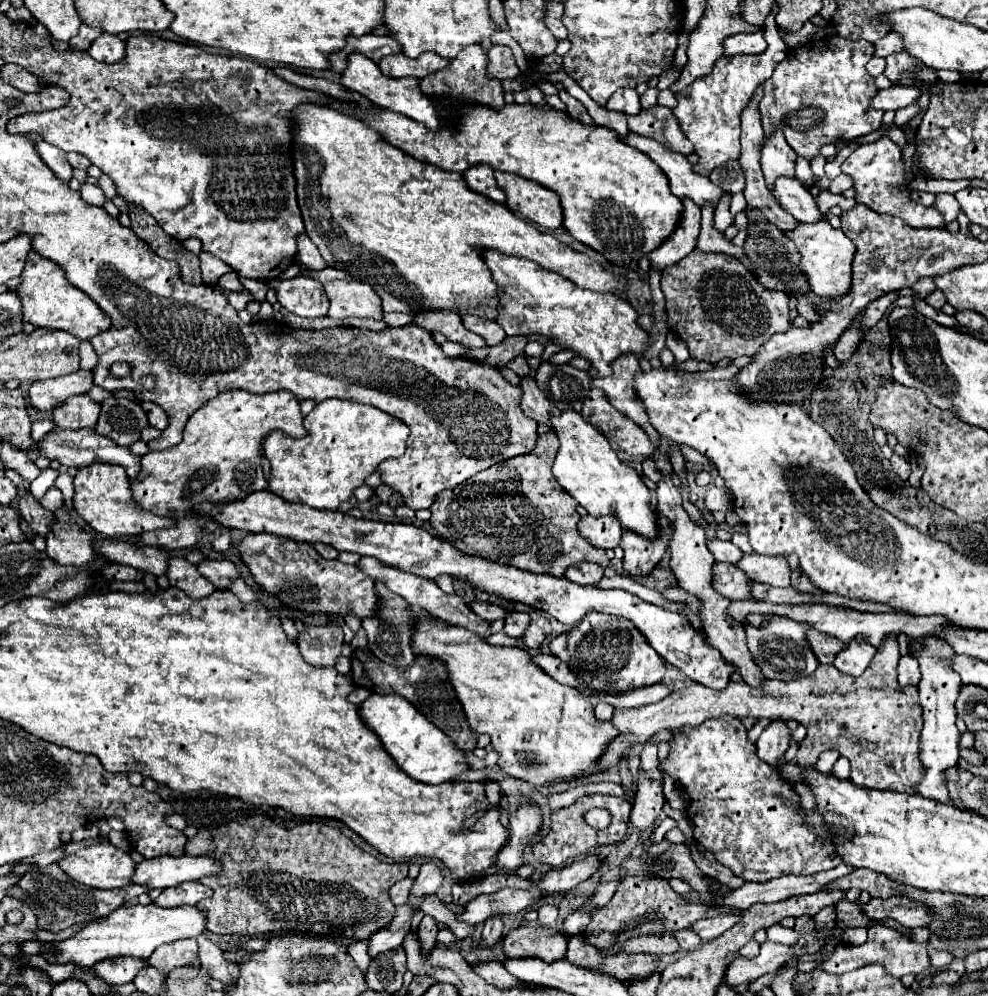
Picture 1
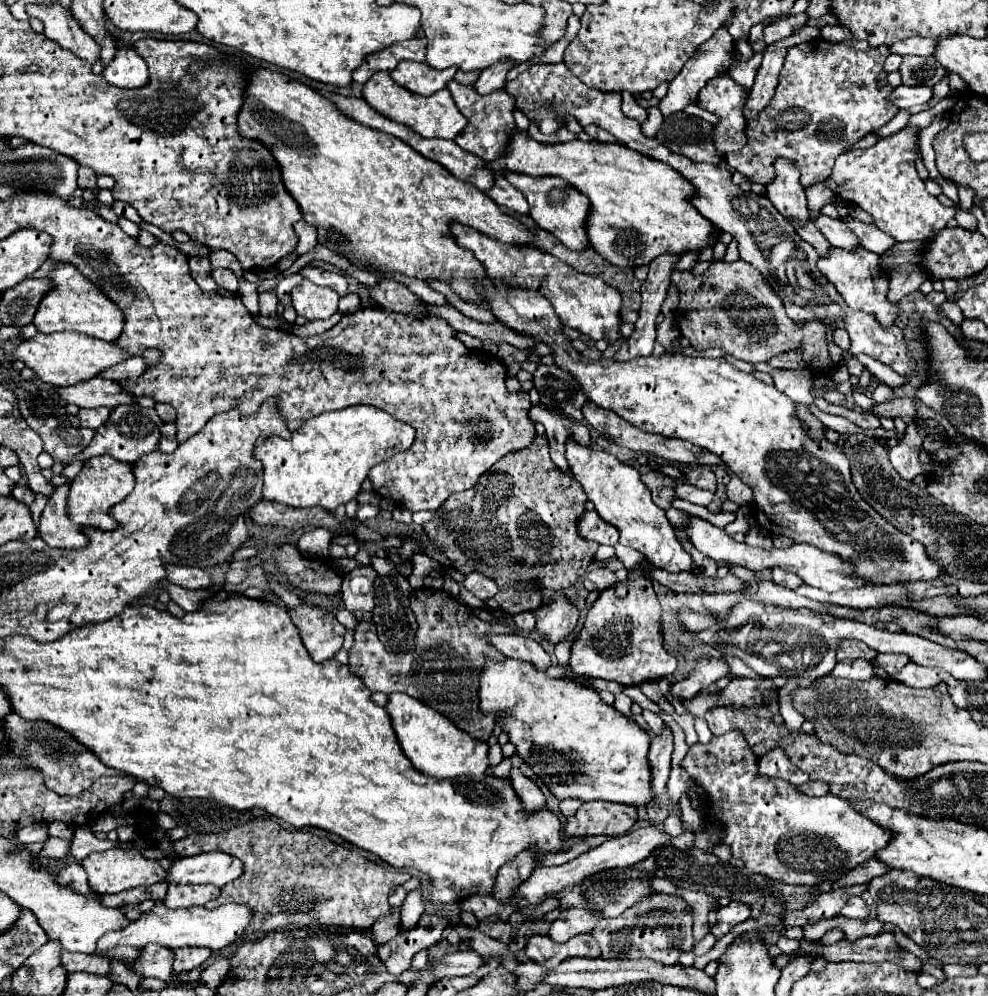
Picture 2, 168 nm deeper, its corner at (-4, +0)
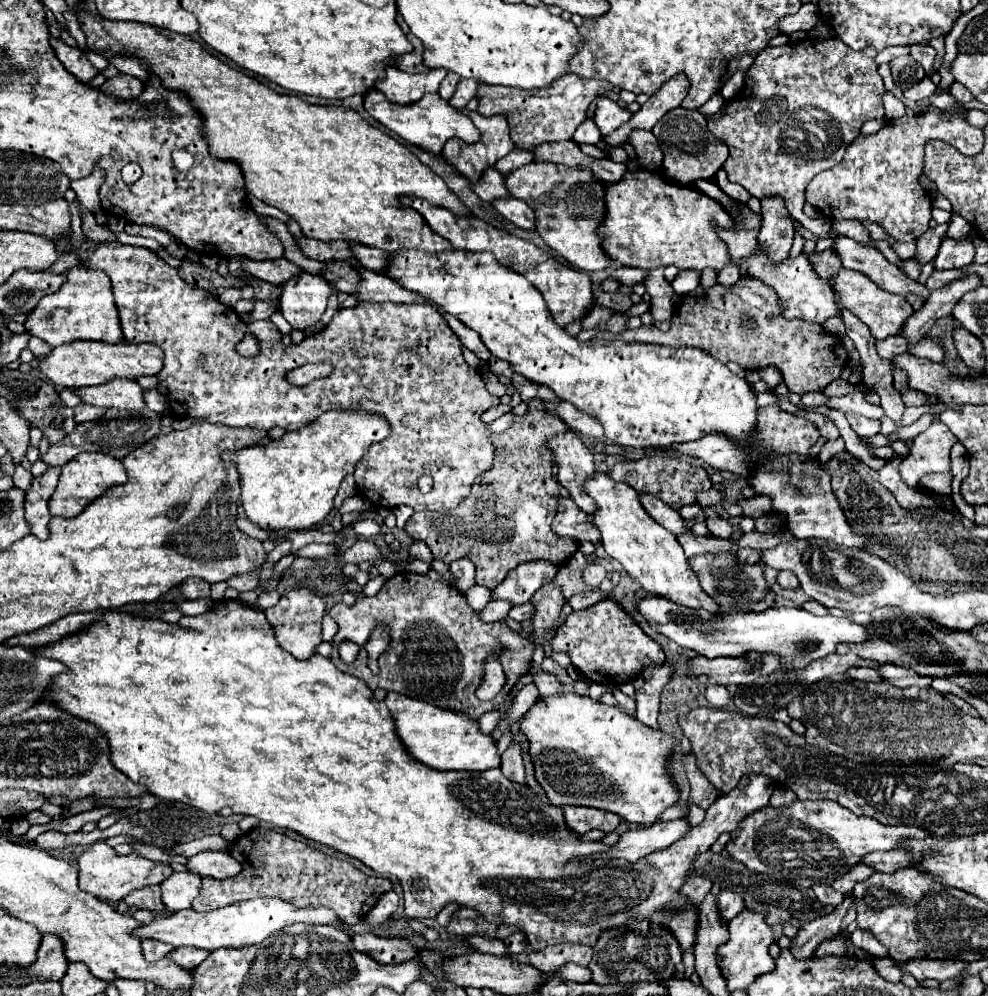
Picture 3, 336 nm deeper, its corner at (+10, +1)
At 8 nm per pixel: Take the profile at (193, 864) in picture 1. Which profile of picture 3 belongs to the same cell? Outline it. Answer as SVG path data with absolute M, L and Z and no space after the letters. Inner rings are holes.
M206 851L198 853L188 859L188 867L192 873L200 877L214 877L214 879L228 879L236 877L242 871L242 865L224 851Z

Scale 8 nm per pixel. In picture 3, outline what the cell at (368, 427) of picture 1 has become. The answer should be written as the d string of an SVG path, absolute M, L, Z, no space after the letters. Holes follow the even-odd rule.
M328 411L312 425L286 431L284 437L268 445L254 445L240 451L226 451L224 461L232 461L240 475L242 507L246 517L262 529L310 529L332 511L342 479L354 473L356 463L372 443L392 435L384 417L352 411Z

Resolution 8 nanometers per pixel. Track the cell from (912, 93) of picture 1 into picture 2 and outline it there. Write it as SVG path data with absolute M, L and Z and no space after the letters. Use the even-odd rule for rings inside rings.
M898 86L890 94L890 102L900 110L926 104L932 98L932 88L928 86Z

